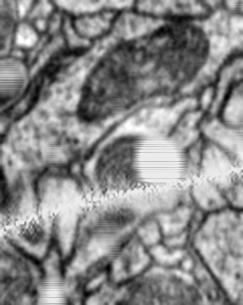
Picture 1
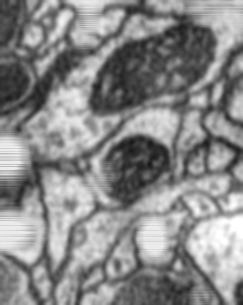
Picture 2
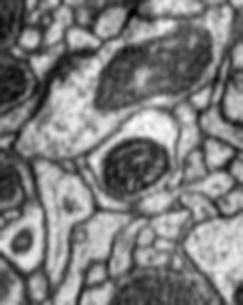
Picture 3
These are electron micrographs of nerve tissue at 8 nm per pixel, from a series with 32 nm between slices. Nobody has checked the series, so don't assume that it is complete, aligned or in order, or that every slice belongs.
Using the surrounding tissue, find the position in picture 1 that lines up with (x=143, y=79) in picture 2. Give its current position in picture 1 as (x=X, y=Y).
(x=135, y=81)

